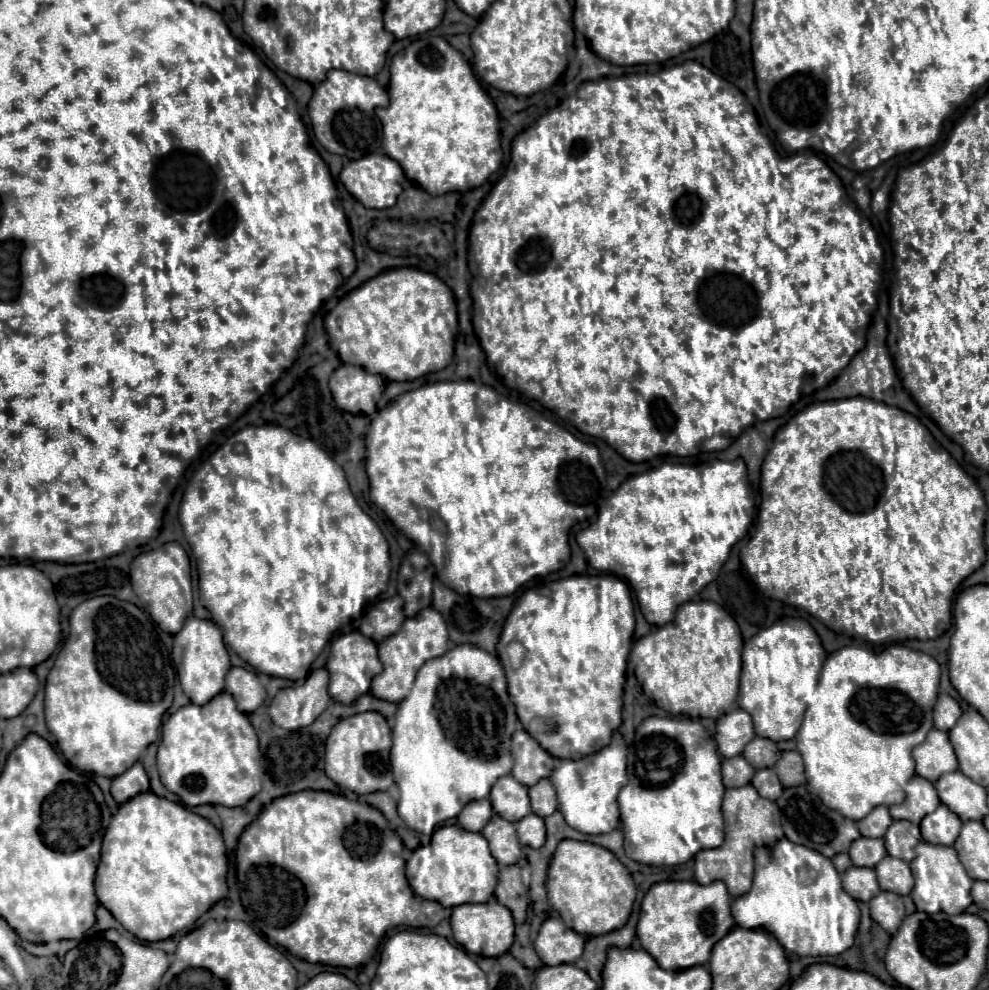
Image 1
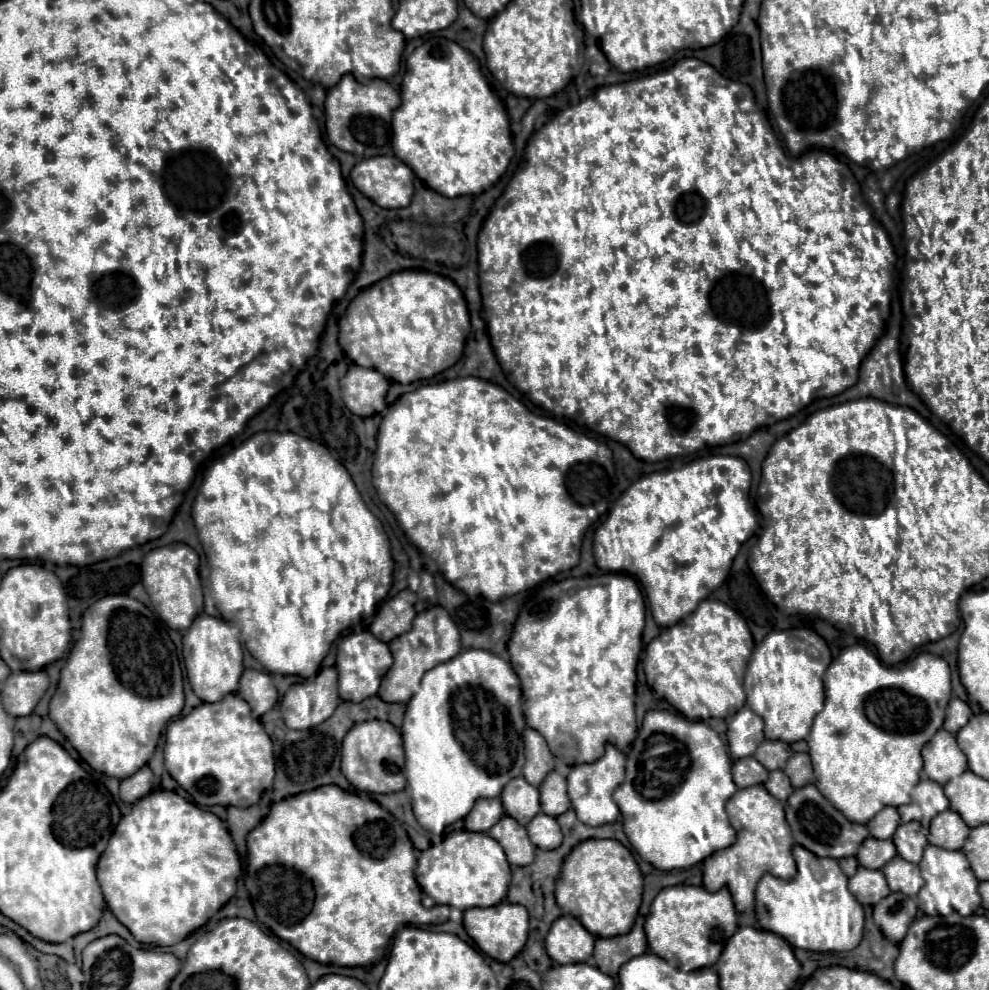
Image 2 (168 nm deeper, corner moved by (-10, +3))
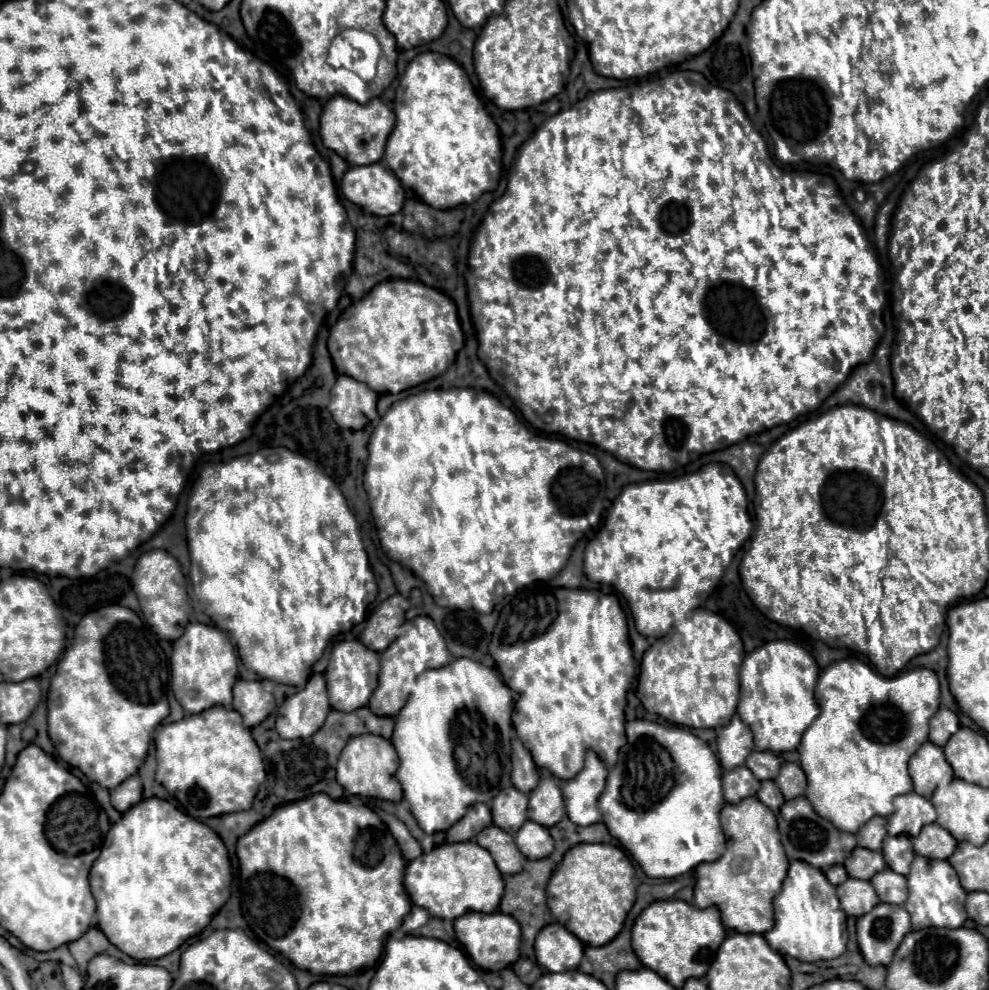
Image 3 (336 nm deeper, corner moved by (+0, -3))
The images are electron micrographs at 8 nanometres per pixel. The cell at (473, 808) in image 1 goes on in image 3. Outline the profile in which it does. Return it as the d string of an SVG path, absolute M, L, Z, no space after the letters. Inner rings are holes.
M475 803L473 807L469 807L467 815L447 831L447 843L471 841L471 839L475 839L477 833L481 833L491 823L493 821L491 821L489 807L485 803Z

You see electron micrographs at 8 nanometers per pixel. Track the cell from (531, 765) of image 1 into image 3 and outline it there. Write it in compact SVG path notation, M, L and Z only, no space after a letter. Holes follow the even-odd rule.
M517 737L511 741L511 745L513 745L513 751L511 751L511 763L513 763L511 781L519 791L529 793L539 781L539 767L535 765L529 749Z

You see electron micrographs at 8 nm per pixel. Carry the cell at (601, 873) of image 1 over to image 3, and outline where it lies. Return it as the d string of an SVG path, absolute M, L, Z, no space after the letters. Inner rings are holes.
M579 843L557 865L547 885L547 905L553 917L573 931L585 945L605 945L623 929L625 917L635 903L633 865L627 853L615 845Z

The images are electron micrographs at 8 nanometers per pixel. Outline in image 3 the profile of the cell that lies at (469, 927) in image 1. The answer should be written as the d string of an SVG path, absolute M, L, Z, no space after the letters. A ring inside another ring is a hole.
M469 913L455 919L455 933L459 943L465 947L473 963L485 971L501 971L513 965L519 957L519 941L521 941L521 927L519 923L505 913Z

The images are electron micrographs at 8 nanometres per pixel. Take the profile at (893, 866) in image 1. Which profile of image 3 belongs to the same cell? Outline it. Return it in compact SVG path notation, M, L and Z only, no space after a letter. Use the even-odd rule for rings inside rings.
M883 869L881 873L873 875L871 879L879 899L883 903L895 903L895 905L903 905L907 895L909 895L909 889L907 889L907 883L905 883L905 877L903 875L897 875L895 871L891 869Z

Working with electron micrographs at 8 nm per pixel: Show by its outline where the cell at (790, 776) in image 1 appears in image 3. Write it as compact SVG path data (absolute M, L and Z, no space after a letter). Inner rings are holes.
M783 763L775 783L781 789L785 799L793 799L797 795L803 795L805 787L807 787L805 773L801 771L801 767L797 763Z

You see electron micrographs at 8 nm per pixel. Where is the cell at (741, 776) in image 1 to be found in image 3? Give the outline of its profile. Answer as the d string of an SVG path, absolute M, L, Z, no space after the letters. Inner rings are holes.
M735 767L723 773L723 793L727 803L739 803L745 797L757 795L761 783L747 767Z

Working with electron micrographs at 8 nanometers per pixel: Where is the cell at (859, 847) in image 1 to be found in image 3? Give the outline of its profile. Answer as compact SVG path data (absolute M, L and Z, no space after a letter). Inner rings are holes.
M857 847L847 859L845 859L845 869L849 877L855 879L871 879L875 873L883 871L887 867L883 853L881 851L869 851L863 847Z

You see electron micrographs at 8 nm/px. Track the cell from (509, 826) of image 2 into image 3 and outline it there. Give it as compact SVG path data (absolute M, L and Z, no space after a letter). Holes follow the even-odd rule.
M497 825L481 831L481 835L477 835L477 843L481 843L481 847L485 847L493 855L493 861L497 863L497 869L501 873L513 875L523 869L525 857L521 855L521 851L517 851L513 835L501 831Z

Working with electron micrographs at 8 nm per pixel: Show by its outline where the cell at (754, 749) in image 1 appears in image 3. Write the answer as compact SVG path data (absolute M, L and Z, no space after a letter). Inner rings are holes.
M753 751L745 765L753 771L753 775L757 775L759 781L775 779L781 767L781 757L771 751Z

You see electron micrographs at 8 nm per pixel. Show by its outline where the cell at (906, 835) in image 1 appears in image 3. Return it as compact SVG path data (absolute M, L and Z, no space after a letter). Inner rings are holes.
M887 835L883 839L883 857L885 857L885 863L901 873L901 875L907 875L909 873L909 865L915 857L915 851L913 851L913 845L909 841L907 835Z

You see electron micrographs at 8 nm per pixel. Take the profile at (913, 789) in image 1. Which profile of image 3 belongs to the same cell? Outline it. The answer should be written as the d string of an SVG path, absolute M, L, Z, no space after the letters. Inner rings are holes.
M907 793L907 795L897 795L893 799L895 813L887 817L887 831L889 835L919 835L921 827L927 823L933 823L937 819L935 807L929 799L917 795L917 793Z

